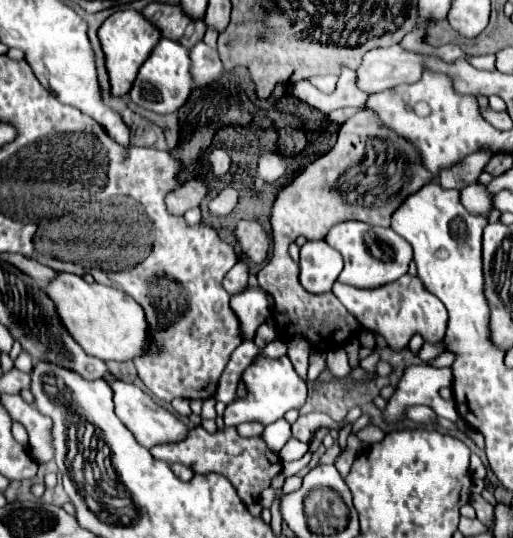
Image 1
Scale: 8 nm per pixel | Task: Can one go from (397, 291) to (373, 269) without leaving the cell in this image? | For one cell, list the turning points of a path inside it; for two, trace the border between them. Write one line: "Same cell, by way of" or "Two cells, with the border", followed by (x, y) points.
Two cells, with the border (337, 281), (348, 286), (354, 286), (354, 288), (376, 289), (386, 286), (386, 284), (391, 284), (408, 273)

